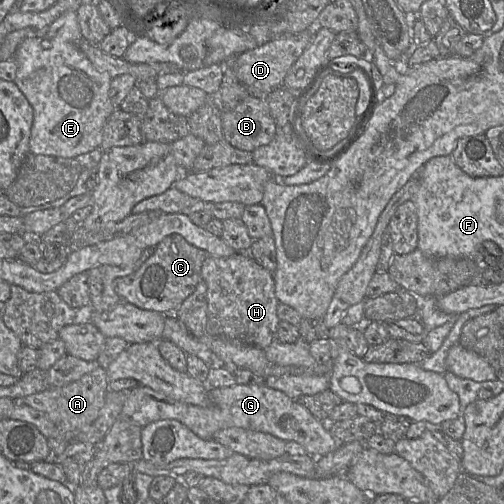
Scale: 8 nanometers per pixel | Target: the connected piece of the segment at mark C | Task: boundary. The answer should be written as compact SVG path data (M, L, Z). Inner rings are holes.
M181 235L166 236L153 254L133 274L115 280L115 292L121 298L142 310L173 314L190 296L201 280L201 268L208 252L188 243Z

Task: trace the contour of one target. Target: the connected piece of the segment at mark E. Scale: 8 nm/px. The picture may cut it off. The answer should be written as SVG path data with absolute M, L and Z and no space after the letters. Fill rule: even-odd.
M66 11L46 28L44 35L24 39L14 53L18 67L14 82L33 108L31 154L75 158L100 147L104 125L116 109L109 98L112 78L107 72L97 70L78 48L81 38L76 12Z

